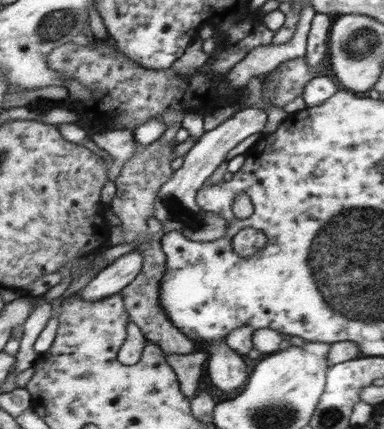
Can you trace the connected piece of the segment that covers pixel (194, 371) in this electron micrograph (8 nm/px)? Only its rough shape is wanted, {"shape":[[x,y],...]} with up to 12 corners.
{"shape":[[204,350],[165,359],[177,371],[181,390],[192,400],[198,390]]}

